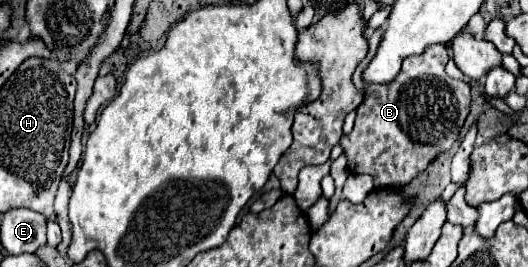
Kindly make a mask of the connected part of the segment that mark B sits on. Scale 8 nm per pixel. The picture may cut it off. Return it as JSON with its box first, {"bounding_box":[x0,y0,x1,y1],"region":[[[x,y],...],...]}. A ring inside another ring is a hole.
{"bounding_box":[340,44,470,188],"region":[[[434,44],[420,56],[406,58],[400,74],[396,76],[396,80],[392,80],[392,84],[364,84],[364,102],[358,106],[356,124],[348,136],[344,134],[340,138],[340,146],[348,158],[348,170],[351,173],[370,174],[376,188],[402,188],[418,172],[426,170],[426,166],[440,152],[450,150],[470,112],[470,86],[446,74],[444,66],[448,60],[448,48],[442,44]]]}

